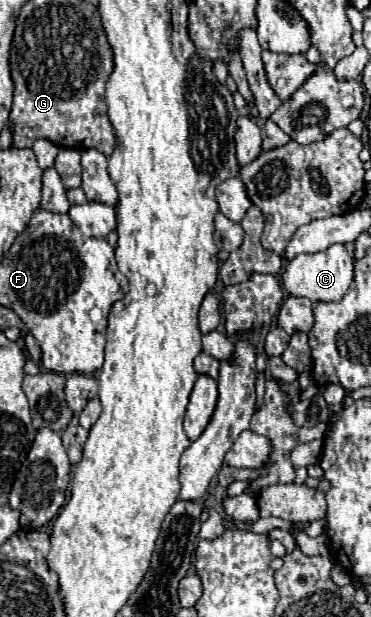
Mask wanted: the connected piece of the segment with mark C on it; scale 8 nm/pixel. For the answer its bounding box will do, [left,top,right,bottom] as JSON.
[281,245,353,303]

